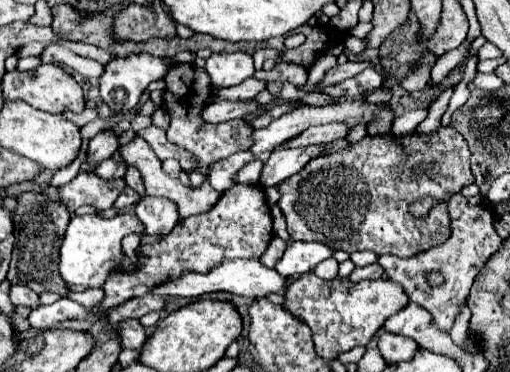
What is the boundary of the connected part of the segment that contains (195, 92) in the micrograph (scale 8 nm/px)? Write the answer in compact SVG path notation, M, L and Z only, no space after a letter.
M171 62L167 74L165 74L165 100L163 100L163 110L169 114L171 124L167 128L167 138L185 148L195 156L195 172L209 174L209 166L217 160L223 160L239 150L249 150L253 142L253 128L249 126L247 120L229 120L223 124L209 124L203 120L201 112L209 104L209 100L215 96L213 92L219 90L211 84L211 78L205 68L199 68L197 64L189 62Z

